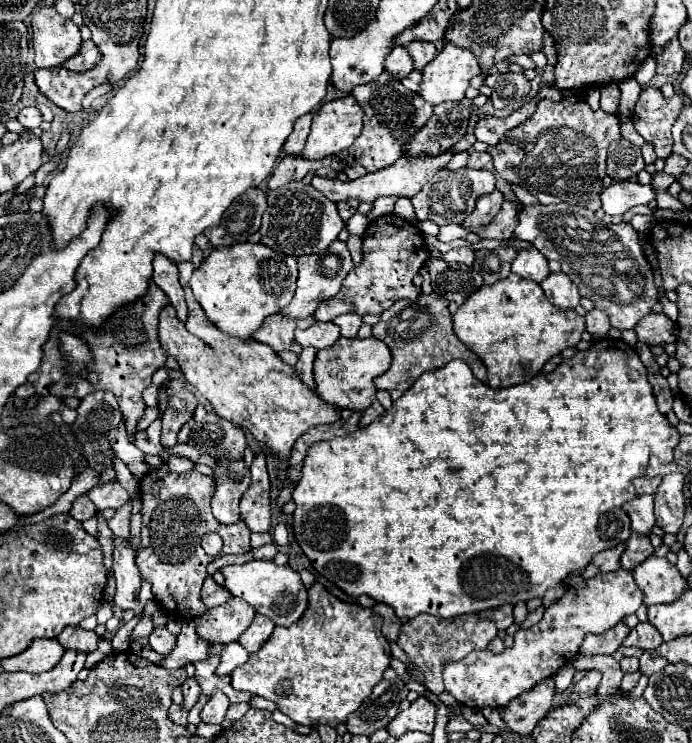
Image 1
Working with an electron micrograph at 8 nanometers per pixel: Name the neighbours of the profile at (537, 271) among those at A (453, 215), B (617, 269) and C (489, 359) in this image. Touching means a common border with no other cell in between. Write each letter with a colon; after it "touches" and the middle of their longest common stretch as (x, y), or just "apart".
A: apart
B: touches (540, 252)
C: touches (525, 278)

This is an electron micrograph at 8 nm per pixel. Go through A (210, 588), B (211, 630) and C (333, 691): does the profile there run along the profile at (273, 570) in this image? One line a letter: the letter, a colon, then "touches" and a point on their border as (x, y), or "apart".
A: touches (227, 590)
B: touches (245, 601)
C: touches (301, 615)

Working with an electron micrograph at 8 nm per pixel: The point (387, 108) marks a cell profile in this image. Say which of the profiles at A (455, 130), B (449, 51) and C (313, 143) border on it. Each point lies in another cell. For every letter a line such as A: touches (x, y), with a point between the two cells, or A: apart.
A: touches (419, 129)
B: touches (425, 99)
C: touches (362, 117)

